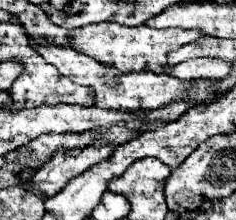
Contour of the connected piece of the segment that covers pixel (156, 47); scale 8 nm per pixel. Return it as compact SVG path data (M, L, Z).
M98 23L98 25L86 25L78 31L72 31L74 47L80 53L86 53L88 57L96 59L98 63L104 65L114 65L122 73L130 71L152 71L152 73L162 73L162 65L166 65L166 55L186 43L192 43L200 37L204 37L202 31L198 29L152 29L148 25L138 25L138 27L126 27L120 23Z

